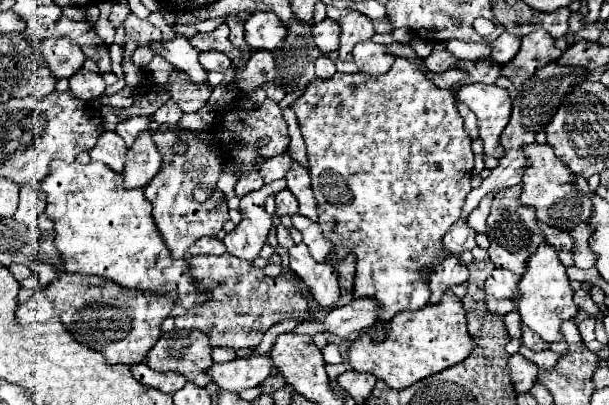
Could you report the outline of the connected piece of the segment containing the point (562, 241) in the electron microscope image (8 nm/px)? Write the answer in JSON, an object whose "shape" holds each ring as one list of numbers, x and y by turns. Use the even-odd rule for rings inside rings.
{"shape":[[539,222,539,228,541,228,545,240,547,240,555,250,567,250,567,252,571,252,571,248,573,248,573,240,571,240,569,232,555,230,555,228,551,228,551,226,545,226,543,222]]}

